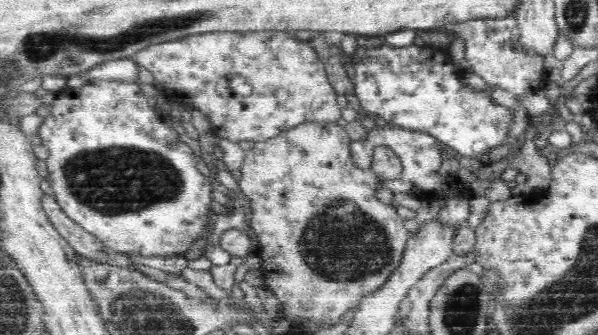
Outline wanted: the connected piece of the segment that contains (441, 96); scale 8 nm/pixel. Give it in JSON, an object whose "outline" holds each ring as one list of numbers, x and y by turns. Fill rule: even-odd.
{"outline":[[387,43,381,47,357,49,355,75,351,80,354,85,354,95,357,96,367,115,374,114,375,117,404,129,427,133,463,157,475,157,475,159,482,157,483,159,512,135,515,121,514,109,507,108,505,104,493,102,489,92,473,91,461,85,459,77,455,75,455,65,451,65,451,59,437,49,415,47,415,45,393,47]]}

